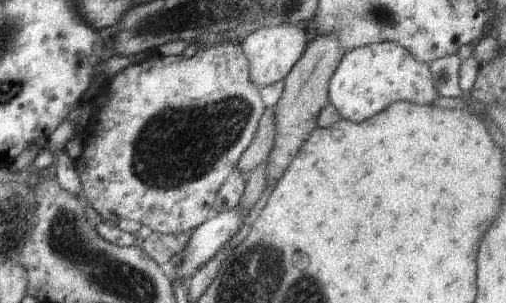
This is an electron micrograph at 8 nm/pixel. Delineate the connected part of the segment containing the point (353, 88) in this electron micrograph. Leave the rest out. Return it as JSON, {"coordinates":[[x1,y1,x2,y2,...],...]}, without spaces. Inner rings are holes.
{"coordinates":[[390,41,348,49,329,80,329,103,343,119,356,123,399,101,430,106,439,94,433,86,429,66,430,63,415,60,407,50]]}

